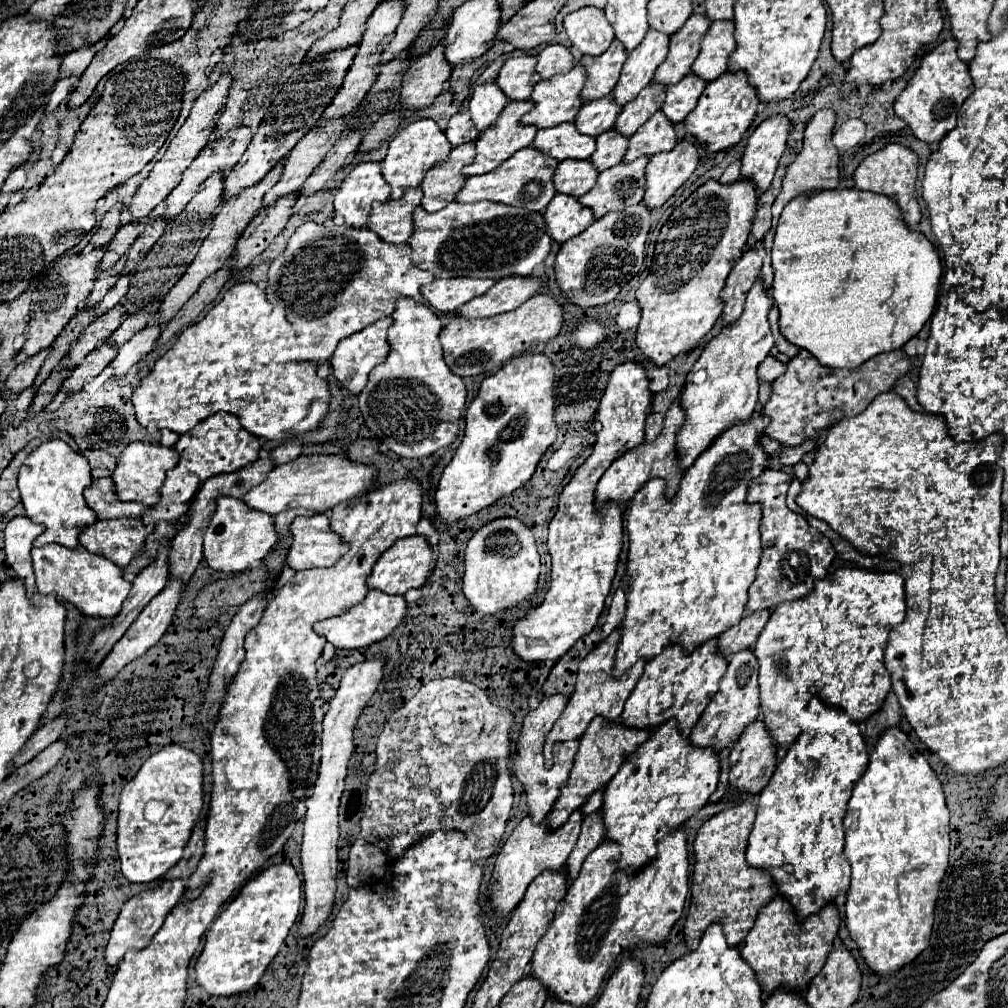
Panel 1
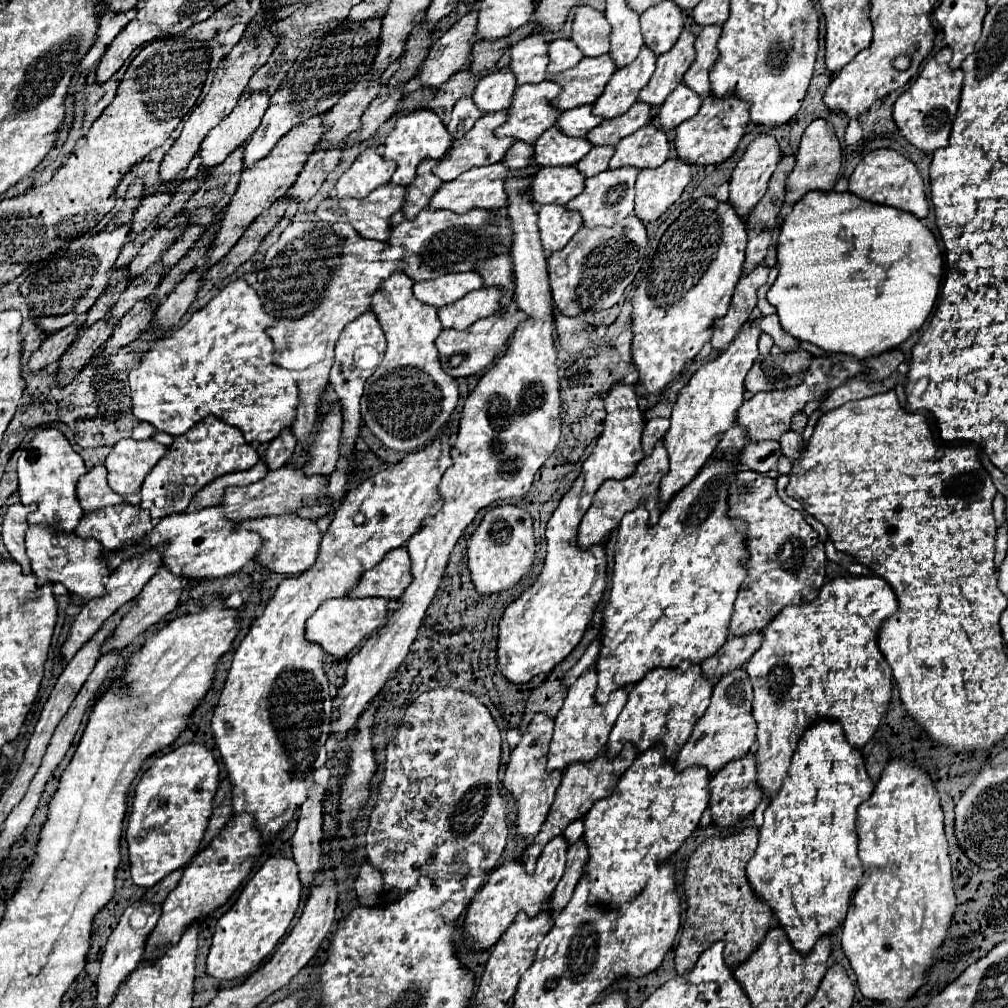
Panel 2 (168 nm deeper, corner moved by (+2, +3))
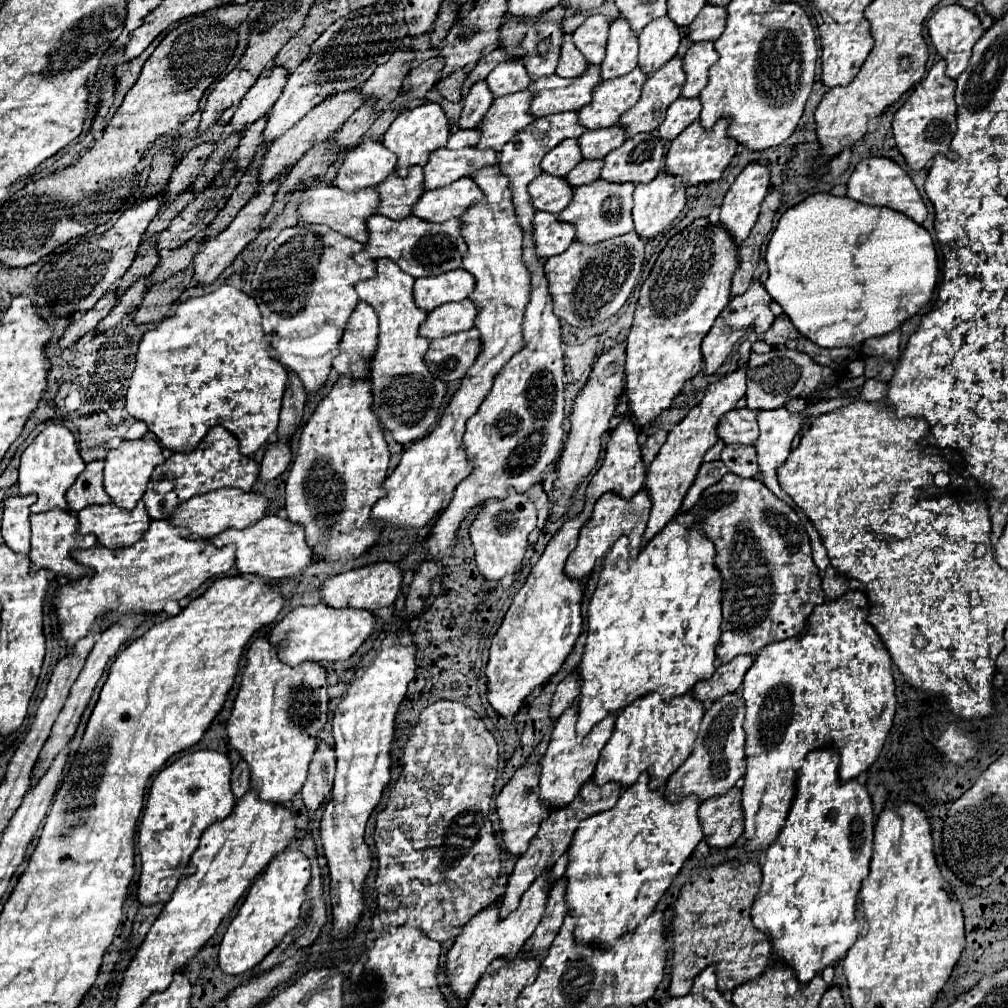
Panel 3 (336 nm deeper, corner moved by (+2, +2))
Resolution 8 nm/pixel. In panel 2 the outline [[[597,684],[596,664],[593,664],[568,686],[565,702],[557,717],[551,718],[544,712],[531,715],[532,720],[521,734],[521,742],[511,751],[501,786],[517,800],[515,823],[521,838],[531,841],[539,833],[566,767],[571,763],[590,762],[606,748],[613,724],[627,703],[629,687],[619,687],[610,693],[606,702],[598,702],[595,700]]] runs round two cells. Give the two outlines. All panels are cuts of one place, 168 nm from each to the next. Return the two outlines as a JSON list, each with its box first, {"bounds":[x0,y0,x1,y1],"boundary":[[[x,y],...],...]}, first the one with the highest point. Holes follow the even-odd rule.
[{"bounds":[547,664,629,771],"boundary":[[[593,664],[568,686],[563,707],[560,707],[557,717],[554,717],[554,730],[548,748],[547,771],[556,769],[564,771],[571,763],[590,762],[606,748],[613,724],[627,703],[629,687],[619,687],[610,693],[606,702],[598,702],[595,700],[597,684],[596,664]]]},{"bounds":[501,712,563,841],"boundary":[[[544,712],[534,713],[531,718],[532,720],[524,729],[524,733],[521,734],[521,742],[511,751],[505,776],[501,780],[501,786],[517,800],[516,832],[521,838],[529,841],[539,833],[543,826],[563,778],[562,770],[547,771],[546,769],[548,748],[554,730],[554,718]]]}]

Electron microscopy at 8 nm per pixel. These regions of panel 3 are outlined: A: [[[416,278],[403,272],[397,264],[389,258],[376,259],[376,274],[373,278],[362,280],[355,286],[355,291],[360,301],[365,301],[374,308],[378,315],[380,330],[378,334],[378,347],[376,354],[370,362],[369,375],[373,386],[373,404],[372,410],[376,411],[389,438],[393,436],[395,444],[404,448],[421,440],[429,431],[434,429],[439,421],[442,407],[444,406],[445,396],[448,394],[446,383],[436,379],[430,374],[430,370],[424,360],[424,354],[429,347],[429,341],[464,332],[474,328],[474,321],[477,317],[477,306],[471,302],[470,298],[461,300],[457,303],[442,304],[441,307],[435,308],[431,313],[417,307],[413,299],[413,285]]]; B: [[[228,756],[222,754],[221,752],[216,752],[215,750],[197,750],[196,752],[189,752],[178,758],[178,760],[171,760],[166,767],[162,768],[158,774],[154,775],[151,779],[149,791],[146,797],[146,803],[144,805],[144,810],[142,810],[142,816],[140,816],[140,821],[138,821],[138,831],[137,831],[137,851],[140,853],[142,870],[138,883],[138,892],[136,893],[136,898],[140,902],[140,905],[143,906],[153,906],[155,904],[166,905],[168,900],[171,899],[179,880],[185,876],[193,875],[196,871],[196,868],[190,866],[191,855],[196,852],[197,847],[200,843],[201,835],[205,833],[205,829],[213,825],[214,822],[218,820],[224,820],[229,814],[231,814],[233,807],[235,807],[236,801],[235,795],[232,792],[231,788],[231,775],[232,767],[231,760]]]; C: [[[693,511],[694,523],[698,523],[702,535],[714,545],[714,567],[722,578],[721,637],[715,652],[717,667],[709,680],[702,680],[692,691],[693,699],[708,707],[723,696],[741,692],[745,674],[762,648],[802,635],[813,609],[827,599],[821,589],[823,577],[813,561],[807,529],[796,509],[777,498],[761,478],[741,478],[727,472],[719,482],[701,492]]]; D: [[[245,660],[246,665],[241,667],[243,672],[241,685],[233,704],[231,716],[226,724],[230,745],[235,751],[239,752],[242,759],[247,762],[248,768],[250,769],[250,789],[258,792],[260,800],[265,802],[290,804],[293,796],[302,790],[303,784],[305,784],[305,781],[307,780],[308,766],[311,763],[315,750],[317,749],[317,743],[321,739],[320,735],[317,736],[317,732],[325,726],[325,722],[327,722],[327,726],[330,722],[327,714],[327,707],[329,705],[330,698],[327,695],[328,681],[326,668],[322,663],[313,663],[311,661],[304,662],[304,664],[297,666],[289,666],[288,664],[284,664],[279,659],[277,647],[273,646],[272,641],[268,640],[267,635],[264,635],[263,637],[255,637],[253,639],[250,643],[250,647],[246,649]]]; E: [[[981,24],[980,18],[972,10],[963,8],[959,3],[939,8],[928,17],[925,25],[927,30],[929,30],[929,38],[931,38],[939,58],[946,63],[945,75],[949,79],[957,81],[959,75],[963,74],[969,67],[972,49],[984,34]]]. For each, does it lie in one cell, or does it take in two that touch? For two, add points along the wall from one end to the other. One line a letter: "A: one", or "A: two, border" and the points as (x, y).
A: two, border (428, 313), (418, 327), (417, 334), (429, 340)
B: one
C: two, border (755, 657), (740, 654), (730, 662), (717, 665)
D: one
E: one

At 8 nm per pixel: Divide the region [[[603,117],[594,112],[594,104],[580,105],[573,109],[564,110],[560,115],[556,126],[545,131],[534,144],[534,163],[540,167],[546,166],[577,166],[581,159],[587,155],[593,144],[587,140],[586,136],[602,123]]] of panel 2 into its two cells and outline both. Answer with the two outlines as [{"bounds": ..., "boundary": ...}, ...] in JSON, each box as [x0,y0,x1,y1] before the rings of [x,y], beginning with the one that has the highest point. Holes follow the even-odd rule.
[{"bounds":[556,104,603,137],"boundary":[[[585,104],[564,110],[556,127],[571,137],[586,137],[603,120],[594,112],[594,104]]]},{"bounds":[534,126,591,167],"boundary":[[[554,126],[535,142],[534,163],[540,167],[577,166],[591,147],[586,137],[571,137]]]}]

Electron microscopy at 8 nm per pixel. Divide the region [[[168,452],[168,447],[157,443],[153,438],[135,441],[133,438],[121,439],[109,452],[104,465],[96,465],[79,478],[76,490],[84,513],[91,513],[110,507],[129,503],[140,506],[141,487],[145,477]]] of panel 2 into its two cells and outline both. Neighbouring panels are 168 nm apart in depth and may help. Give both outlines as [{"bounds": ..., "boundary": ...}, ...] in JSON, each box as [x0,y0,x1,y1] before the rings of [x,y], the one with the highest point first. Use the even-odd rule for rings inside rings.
[{"bounds":[105,438,168,506],"boundary":[[[133,438],[121,439],[109,452],[105,460],[105,468],[108,471],[108,486],[111,490],[123,496],[126,503],[140,506],[141,487],[145,477],[157,465],[157,462],[168,452],[168,447],[157,443],[153,438],[135,441]]]},{"bounds":[76,465,125,513],"boundary":[[[96,465],[79,478],[76,490],[84,513],[91,513],[125,503],[123,496],[108,486],[108,471],[104,465]]]}]

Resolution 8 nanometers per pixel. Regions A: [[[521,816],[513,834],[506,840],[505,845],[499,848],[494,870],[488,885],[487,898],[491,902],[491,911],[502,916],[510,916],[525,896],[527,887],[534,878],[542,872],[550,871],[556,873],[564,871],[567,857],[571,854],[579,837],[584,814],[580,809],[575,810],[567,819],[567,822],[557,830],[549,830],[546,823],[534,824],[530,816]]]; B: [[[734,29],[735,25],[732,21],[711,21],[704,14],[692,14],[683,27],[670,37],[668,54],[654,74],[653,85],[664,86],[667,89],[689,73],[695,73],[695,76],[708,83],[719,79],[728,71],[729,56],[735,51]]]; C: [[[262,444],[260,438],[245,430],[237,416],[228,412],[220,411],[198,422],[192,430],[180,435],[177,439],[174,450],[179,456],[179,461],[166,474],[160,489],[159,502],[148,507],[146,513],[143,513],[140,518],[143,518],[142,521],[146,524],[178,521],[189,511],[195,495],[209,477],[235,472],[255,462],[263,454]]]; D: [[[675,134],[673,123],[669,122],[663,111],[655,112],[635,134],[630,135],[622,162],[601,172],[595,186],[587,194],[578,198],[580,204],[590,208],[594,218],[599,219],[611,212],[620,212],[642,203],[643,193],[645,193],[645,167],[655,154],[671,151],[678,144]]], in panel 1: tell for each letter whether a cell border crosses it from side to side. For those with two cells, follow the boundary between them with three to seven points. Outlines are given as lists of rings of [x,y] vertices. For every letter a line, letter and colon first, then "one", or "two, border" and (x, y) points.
A: one
B: two, border (712, 21), (700, 42), (698, 54), (691, 64), (691, 72)
C: one
D: two, border (649, 158), (646, 155), (640, 155), (632, 161), (622, 162)

